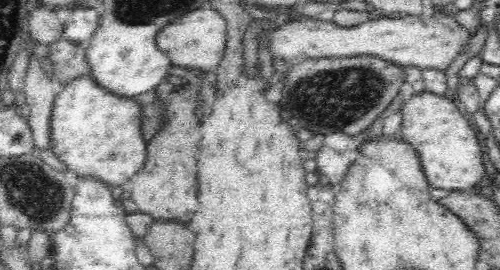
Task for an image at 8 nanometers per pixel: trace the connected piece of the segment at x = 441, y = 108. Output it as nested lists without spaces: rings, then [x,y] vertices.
[[[429,92],[416,93],[408,103],[400,107],[402,125],[397,137],[402,142],[412,146],[420,161],[420,169],[426,175],[426,181],[431,188],[446,188],[448,191],[468,191],[484,176],[482,163],[482,141],[477,129],[470,129],[465,120],[465,113],[460,109],[452,95],[436,96]]]

